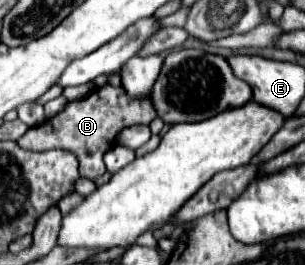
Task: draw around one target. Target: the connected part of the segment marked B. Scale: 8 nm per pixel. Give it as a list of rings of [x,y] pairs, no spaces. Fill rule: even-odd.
[[[103,85],[97,87],[91,95],[79,101],[71,101],[55,117],[45,123],[31,127],[17,143],[29,151],[47,151],[47,149],[67,149],[79,161],[79,173],[87,179],[95,179],[105,173],[103,155],[111,149],[115,135],[131,125],[149,125],[157,117],[149,99],[129,99],[121,87]]]

